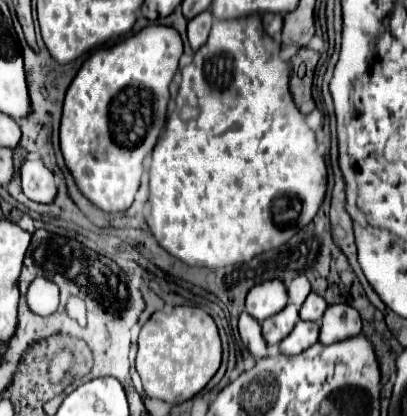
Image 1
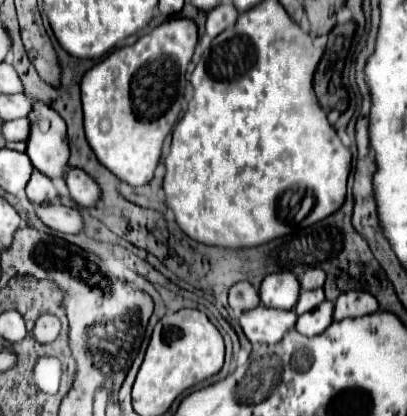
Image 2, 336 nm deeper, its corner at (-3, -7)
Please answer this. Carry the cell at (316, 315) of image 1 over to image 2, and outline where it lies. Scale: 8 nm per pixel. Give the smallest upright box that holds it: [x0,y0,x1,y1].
[295,288,325,314]

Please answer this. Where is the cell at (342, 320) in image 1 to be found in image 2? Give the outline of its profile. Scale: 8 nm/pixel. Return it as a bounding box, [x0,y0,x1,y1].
[333,292,377,322]

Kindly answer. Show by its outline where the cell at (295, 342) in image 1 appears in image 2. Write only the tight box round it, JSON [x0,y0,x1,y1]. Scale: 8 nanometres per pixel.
[295,300,333,338]

